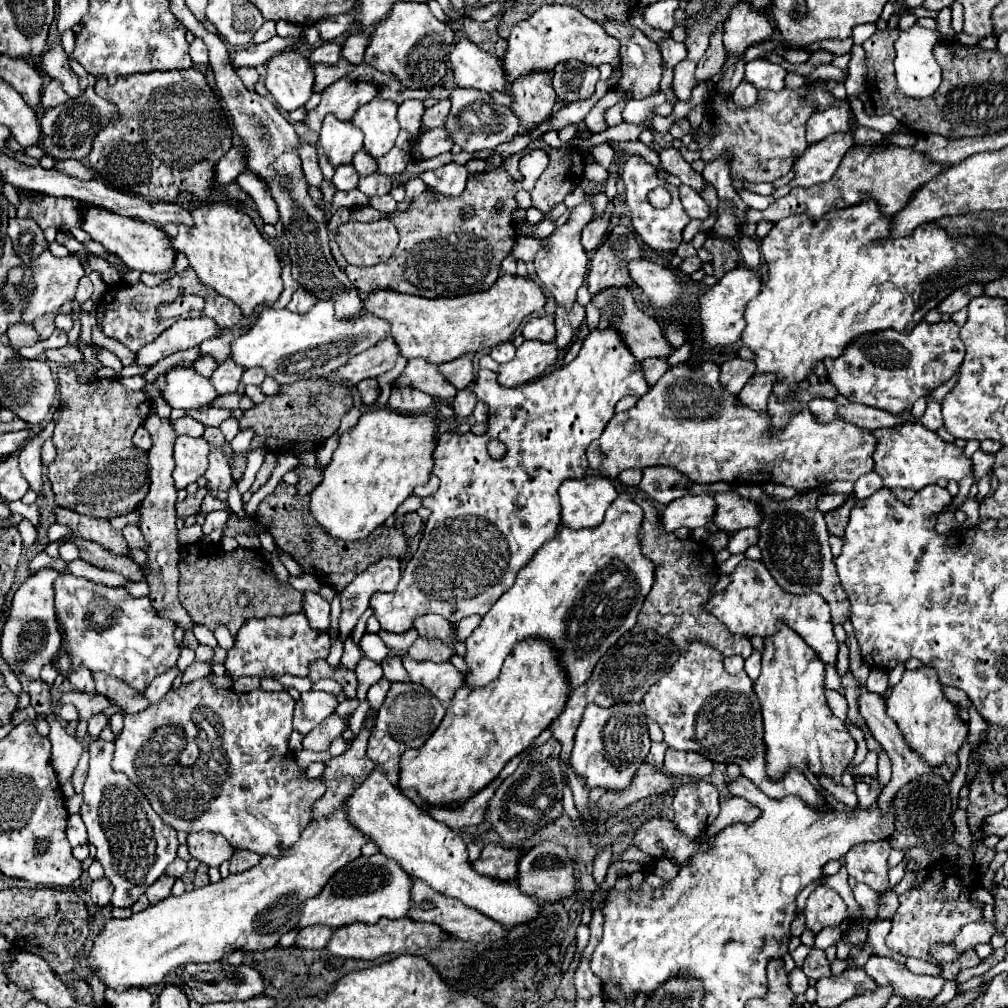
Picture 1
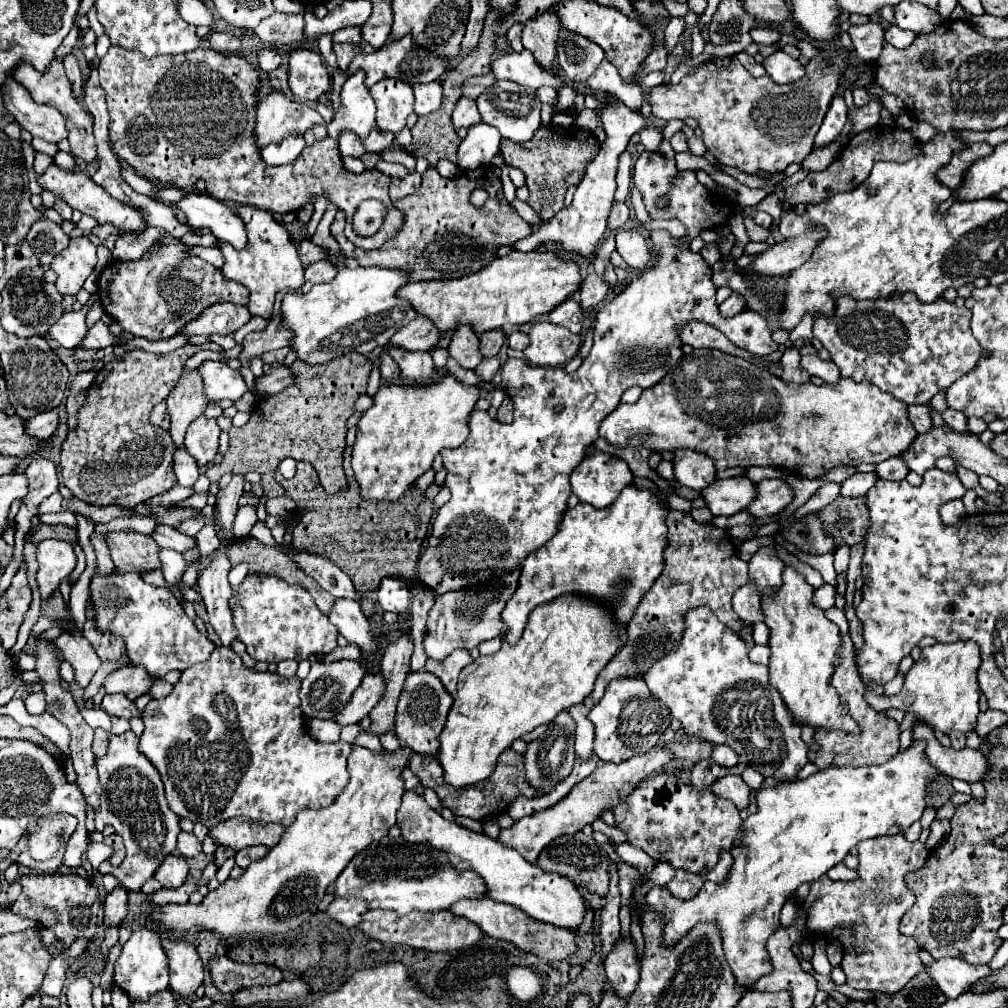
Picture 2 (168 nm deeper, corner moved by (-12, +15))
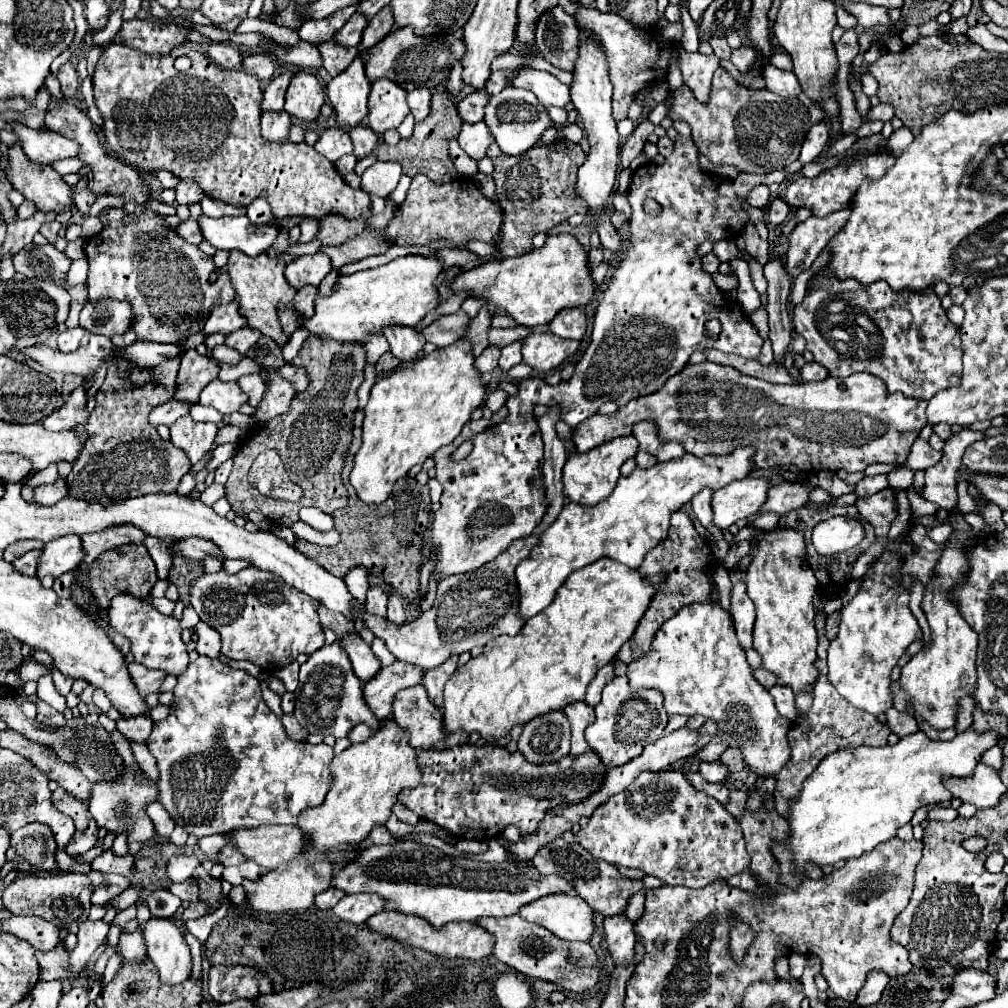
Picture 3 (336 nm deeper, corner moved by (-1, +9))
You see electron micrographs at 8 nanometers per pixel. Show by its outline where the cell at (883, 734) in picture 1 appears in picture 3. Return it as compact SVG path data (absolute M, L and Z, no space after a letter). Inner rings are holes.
M983 763L977 765L977 769L971 777L963 777L963 779L949 777L943 781L953 797L973 803L977 809L995 807L1007 791L1003 781L999 779L999 773L995 775L995 769L991 769Z

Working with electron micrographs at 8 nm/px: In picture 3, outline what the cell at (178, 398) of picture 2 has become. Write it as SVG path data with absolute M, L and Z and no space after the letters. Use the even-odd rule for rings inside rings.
M187 349L181 357L175 399L197 403L201 389L219 375L219 369L221 361L217 361L215 357L199 355L197 349Z

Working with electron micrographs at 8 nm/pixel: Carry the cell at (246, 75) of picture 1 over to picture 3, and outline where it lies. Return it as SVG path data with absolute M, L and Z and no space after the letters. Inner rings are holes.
M255 53L255 55L247 55L243 59L243 67L245 71L249 71L251 75L263 79L263 81L269 81L273 77L273 71L275 71L275 65L273 65L273 59L271 55L267 53Z

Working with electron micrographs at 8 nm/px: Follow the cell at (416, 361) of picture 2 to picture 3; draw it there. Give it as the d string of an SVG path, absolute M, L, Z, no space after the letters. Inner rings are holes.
M395 325L395 327L385 327L385 337L391 345L391 353L399 357L403 363L411 363L417 359L417 353L425 345L425 337L417 333L411 327L405 325Z

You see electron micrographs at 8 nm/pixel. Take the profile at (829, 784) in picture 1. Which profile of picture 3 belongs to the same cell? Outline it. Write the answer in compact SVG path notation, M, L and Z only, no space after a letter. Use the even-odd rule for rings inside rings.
M817 615L817 633L819 633L819 647L817 647L817 669L819 677L813 685L813 705L807 711L805 719L799 723L793 723L787 731L787 741L791 747L791 759L789 765L785 765L777 775L775 785L775 811L785 817L785 811L789 811L789 799L797 795L803 787L803 781L811 775L811 771L825 759L829 753L853 745L869 745L869 747L881 747L888 744L889 727L885 723L879 723L875 715L869 715L865 711L857 711L857 707L849 707L849 703L837 693L837 689L829 683L827 677L827 649L829 641L825 637L825 615Z

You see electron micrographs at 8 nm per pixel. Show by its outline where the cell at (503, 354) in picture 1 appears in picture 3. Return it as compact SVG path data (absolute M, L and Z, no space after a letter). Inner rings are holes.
M511 343L507 347L501 349L501 359L499 359L499 369L501 371L509 371L513 365L521 363L523 357L521 357L521 343Z

